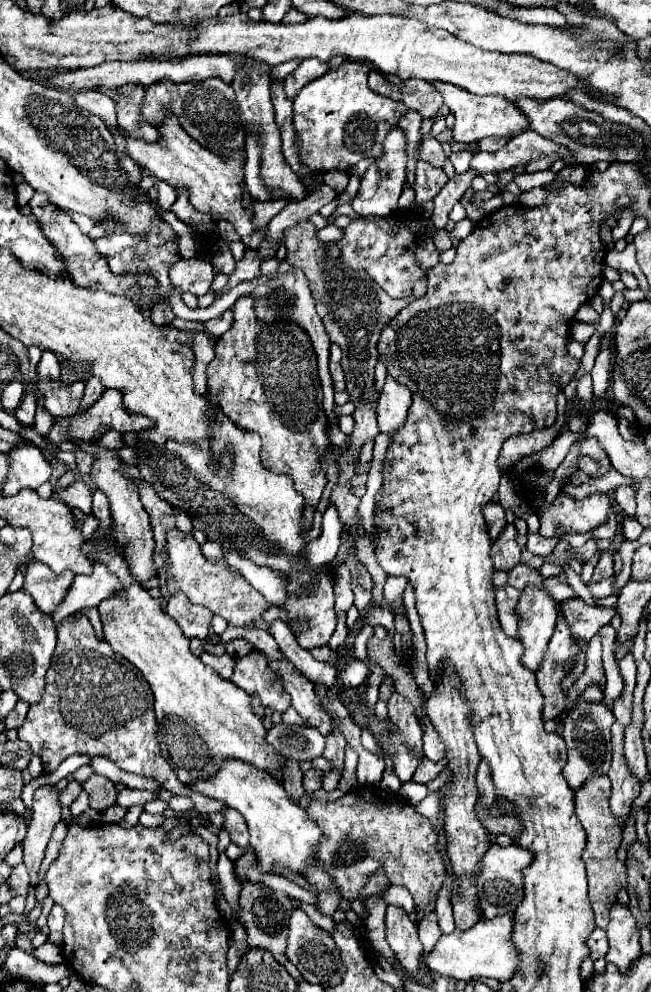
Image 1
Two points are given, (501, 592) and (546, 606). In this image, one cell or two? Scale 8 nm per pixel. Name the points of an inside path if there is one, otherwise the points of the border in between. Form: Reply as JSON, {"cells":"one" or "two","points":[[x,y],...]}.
{"cells":"two","points":[[517,638],[517,606],[519,603],[519,598],[521,597],[521,592]]}

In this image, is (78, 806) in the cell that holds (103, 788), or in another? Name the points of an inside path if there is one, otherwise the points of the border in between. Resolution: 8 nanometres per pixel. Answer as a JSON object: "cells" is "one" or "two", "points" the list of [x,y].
{"cells":"two","points":[[83,789],[84,791],[86,791],[86,793],[88,793],[88,801],[90,801],[90,808]]}

